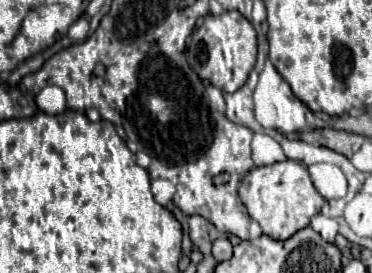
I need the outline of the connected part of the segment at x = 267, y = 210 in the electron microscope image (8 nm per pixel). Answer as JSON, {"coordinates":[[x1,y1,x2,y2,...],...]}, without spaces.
{"coordinates":[[295,160,253,168,239,182,239,198,247,206,249,216,259,222,263,232,275,240,287,240,297,230,309,226,309,220,325,206,323,196,315,190,307,166]]}

